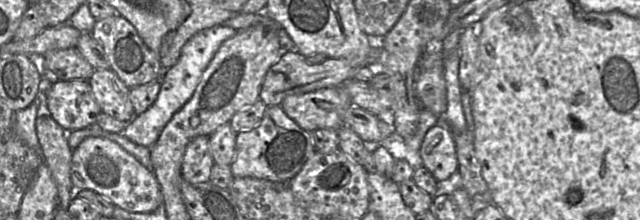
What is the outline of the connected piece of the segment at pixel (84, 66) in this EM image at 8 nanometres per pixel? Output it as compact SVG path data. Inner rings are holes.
M76 47L49 50L42 57L58 80L88 80L95 70Z

